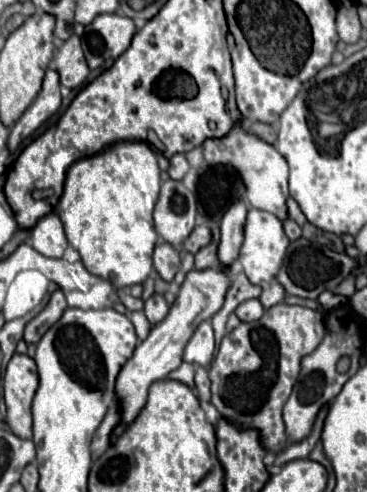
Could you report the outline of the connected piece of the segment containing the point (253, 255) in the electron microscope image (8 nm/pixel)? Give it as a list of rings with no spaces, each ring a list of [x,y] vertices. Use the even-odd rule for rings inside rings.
[[[255,208],[249,210],[247,222],[245,222],[245,240],[239,250],[239,262],[243,266],[243,272],[253,284],[271,282],[275,278],[275,274],[279,272],[279,266],[283,264],[287,246],[289,246],[289,238],[285,236],[281,220],[275,218],[275,214],[255,210]]]

